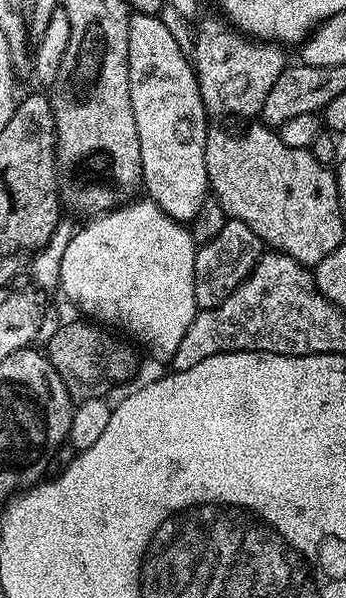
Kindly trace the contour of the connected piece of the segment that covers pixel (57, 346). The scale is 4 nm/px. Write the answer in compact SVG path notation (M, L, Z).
M79 321L83 322L60 325L56 334L45 343L47 359L53 368L57 368L57 376L61 376L61 384L65 384L72 403L75 404L90 398L104 397L115 385L128 381L137 367L137 358L131 355L131 350L122 342L122 337L94 321Z

